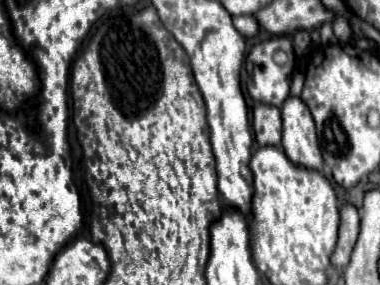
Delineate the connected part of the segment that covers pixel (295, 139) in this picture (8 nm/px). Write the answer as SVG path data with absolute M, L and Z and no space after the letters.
M289 96L281 108L283 118L283 150L287 158L307 170L321 172L323 158L317 144L315 122L309 108L301 102L301 98Z

